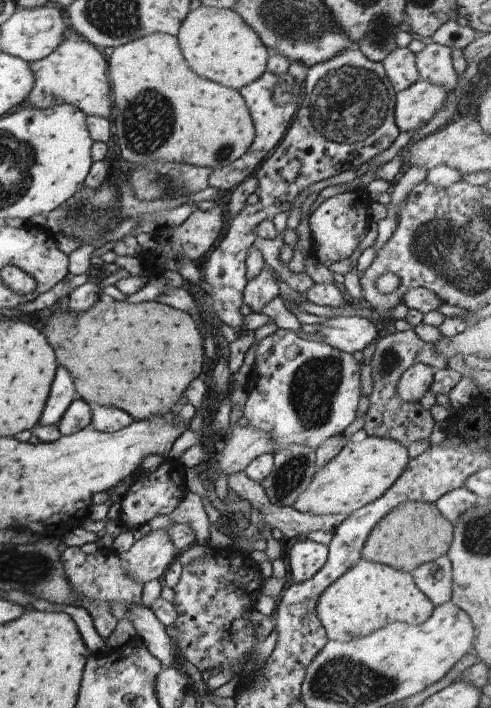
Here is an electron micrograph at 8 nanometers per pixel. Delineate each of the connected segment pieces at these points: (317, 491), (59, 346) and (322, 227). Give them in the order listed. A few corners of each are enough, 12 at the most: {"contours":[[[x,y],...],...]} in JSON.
{"contours":[[[384,437],[350,441],[293,507],[349,515],[404,473],[408,449]],[[101,296],[45,325],[77,396],[167,415],[206,356],[197,321]],[[346,190],[309,217],[312,255],[329,267],[369,230],[368,192]]]}

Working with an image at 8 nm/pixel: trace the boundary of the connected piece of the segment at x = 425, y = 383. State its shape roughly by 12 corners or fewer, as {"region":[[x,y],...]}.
{"region":[[415,363],[401,376],[398,396],[420,403],[436,369]]}

